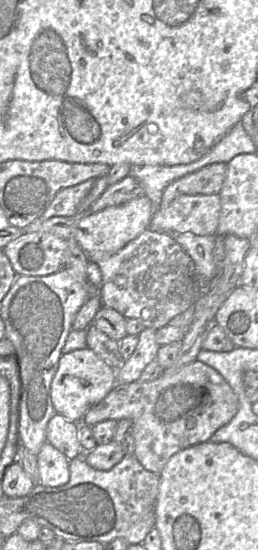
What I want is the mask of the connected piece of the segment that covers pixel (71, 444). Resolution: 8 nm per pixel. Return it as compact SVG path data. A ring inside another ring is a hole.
M56 413L47 424L46 440L68 460L73 460L85 453L78 440L78 429L79 423L69 421Z

